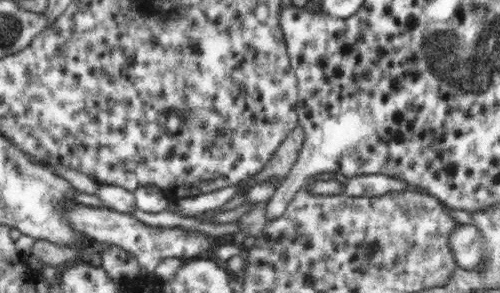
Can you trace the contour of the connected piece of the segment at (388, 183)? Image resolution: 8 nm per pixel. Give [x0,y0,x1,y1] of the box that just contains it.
[345,174,421,196]

